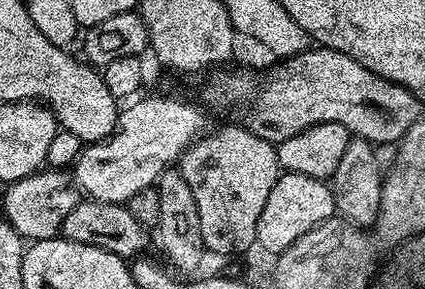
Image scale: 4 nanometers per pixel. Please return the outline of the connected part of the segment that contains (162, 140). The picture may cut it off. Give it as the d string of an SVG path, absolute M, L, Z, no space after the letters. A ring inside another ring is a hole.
M152 95L149 99L139 99L132 101L137 101L137 103L129 102L127 104L129 107L125 111L123 108L117 114L116 127L111 135L97 140L96 143L87 144L71 164L71 178L87 198L127 204L128 199L134 197L134 193L138 193L138 189L153 186L161 172L175 164L185 148L189 147L193 140L205 130L203 106L195 107L194 104L183 103L180 99L163 99L160 95Z

